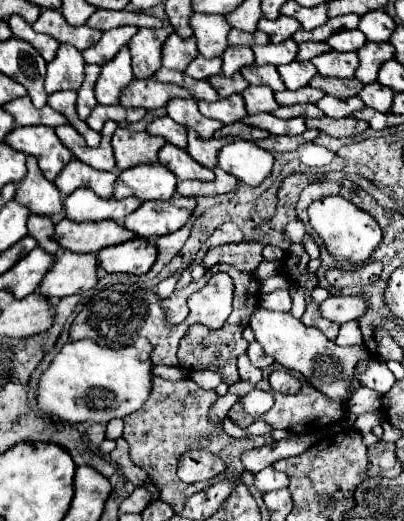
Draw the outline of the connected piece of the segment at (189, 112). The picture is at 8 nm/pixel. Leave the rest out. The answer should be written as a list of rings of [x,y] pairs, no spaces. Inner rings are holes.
[[[172,98],[168,104],[168,116],[186,126],[186,128],[192,128],[196,130],[202,138],[212,138],[212,134],[222,126],[220,120],[212,120],[212,118],[206,118],[198,112],[196,108],[196,100],[194,98],[188,98],[188,100],[182,100],[182,98]]]

